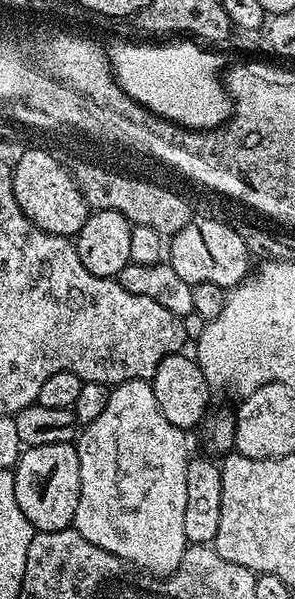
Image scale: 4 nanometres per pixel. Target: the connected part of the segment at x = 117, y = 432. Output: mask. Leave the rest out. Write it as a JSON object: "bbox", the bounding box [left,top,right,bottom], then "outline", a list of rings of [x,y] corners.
{"bbox":[73,381,189,576],"outline":[[[150,381],[120,382],[107,395],[101,416],[82,427],[77,438],[81,492],[73,523],[85,540],[152,576],[172,574],[189,545],[185,536],[185,472],[189,461],[188,435],[178,430],[157,408]]]}

